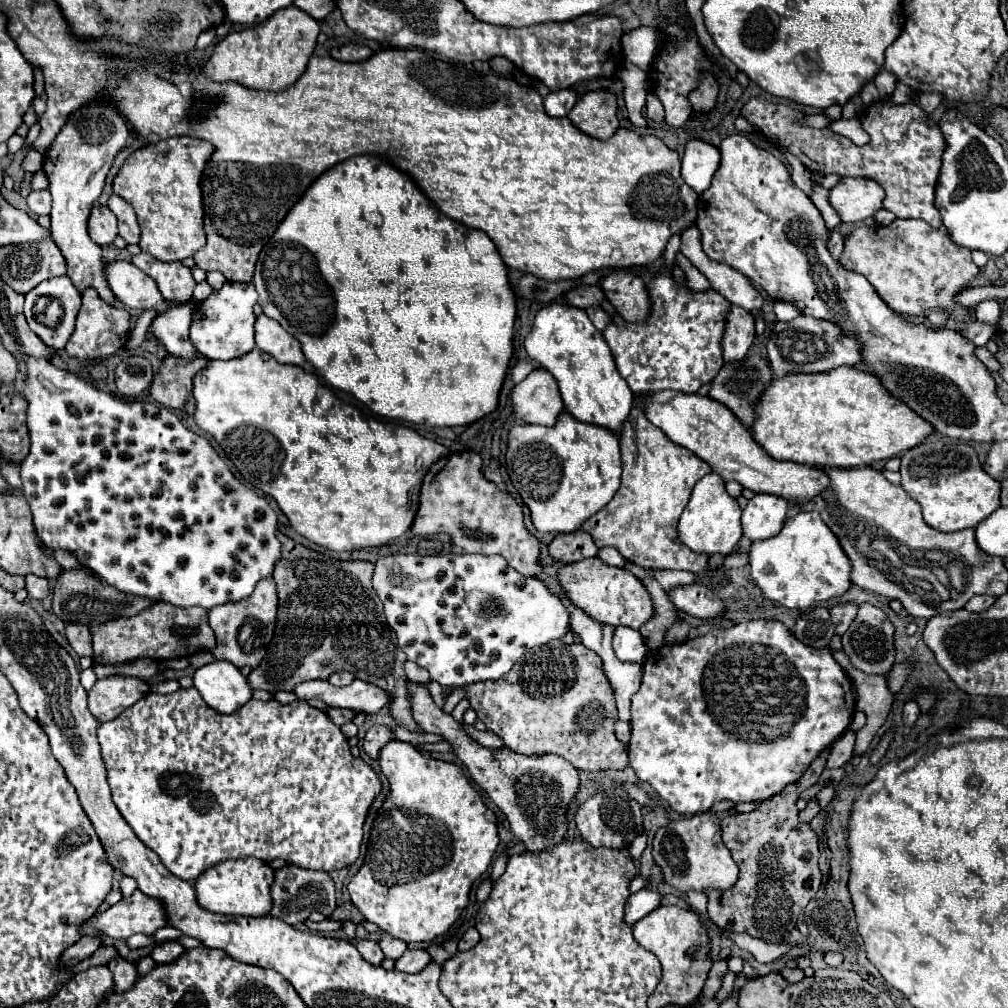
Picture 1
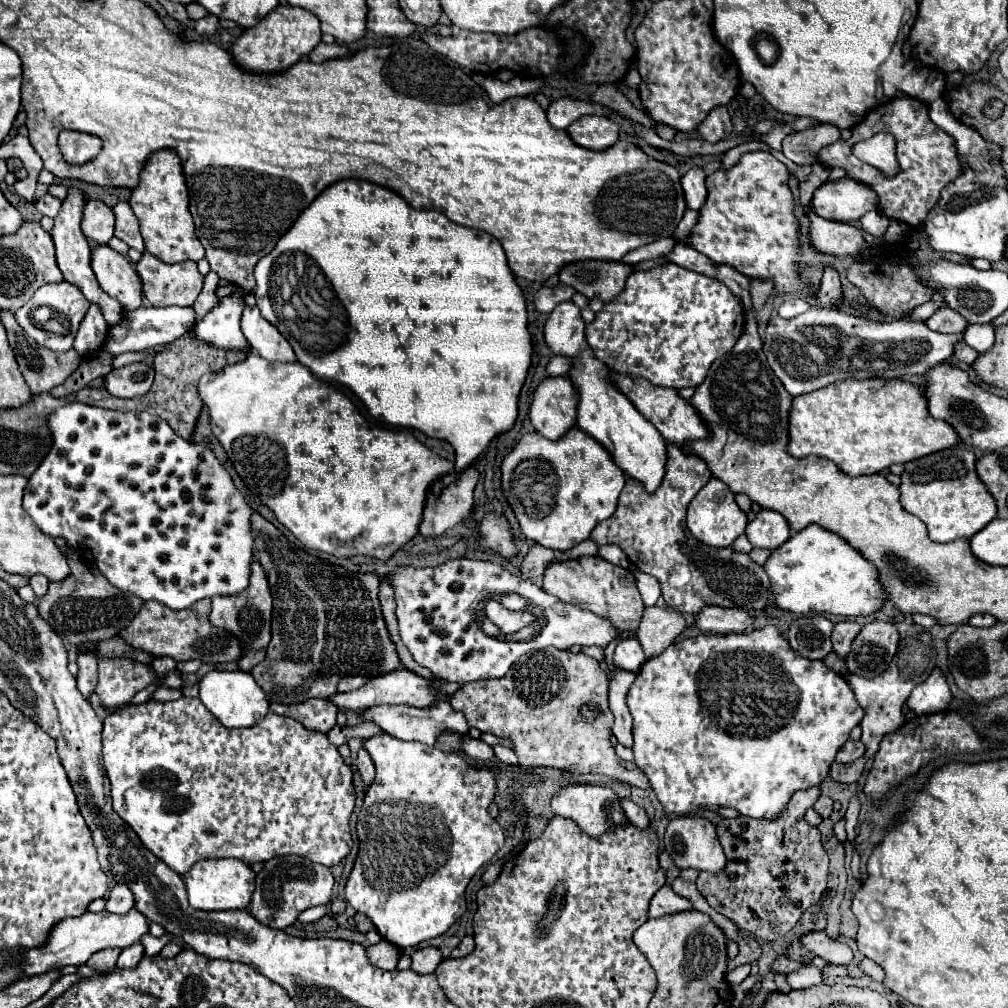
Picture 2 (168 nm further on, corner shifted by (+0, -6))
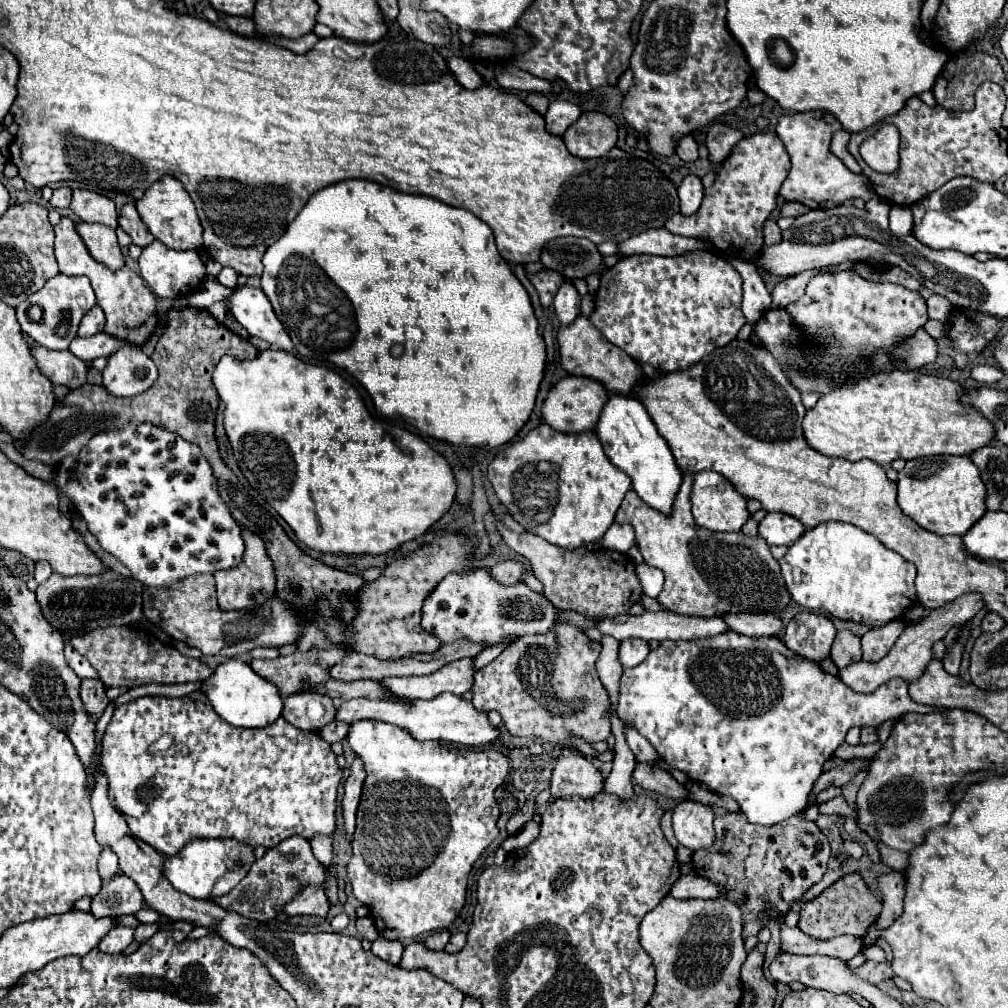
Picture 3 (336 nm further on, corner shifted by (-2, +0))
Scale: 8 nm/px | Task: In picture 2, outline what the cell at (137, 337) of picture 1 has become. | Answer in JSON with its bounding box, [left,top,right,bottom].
[135,252,203,306]

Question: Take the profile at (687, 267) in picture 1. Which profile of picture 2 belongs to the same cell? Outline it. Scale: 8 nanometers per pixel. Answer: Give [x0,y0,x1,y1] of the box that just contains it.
[622,237,675,264]

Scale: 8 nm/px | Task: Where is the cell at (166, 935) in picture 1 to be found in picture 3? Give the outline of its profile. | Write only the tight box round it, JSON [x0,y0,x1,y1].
[135,906,161,924]

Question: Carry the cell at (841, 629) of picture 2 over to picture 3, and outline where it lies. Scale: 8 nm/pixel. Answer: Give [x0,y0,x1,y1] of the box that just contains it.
[831,630,861,668]

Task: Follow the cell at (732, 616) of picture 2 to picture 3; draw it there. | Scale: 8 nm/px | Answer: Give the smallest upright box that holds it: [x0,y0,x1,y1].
[723,614,783,638]

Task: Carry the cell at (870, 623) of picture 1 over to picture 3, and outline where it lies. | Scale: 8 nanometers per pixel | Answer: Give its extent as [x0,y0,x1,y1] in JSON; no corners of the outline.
[861,620,903,662]

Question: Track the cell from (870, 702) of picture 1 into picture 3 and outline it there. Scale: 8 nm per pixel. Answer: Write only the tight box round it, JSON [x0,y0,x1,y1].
[819,796,849,816]

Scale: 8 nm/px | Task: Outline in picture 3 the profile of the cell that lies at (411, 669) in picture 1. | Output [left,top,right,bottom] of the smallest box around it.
[474,639,512,670]

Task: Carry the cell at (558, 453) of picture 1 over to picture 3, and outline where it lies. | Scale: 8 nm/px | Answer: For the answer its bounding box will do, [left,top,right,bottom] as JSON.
[487,424,631,550]

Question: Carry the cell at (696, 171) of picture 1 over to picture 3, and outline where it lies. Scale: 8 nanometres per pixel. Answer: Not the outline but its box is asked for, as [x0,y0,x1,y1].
[679,176,703,216]

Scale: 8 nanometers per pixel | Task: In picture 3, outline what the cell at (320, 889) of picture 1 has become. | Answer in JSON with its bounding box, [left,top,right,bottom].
[213,836,325,922]

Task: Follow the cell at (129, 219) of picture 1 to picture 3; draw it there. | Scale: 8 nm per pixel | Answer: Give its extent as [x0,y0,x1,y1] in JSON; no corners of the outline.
[119,204,155,248]

